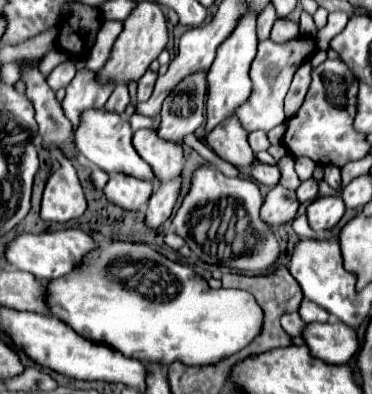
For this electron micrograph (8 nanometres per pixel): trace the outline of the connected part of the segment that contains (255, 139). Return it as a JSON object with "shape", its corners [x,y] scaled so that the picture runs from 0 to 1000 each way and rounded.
{"shape":[[[691,330],[691,335],[675,335],[669,340],[669,365],[680,376],[680,386],[702,386],[702,381],[718,381],[728,365],[723,365],[723,350],[712,335]]]}

